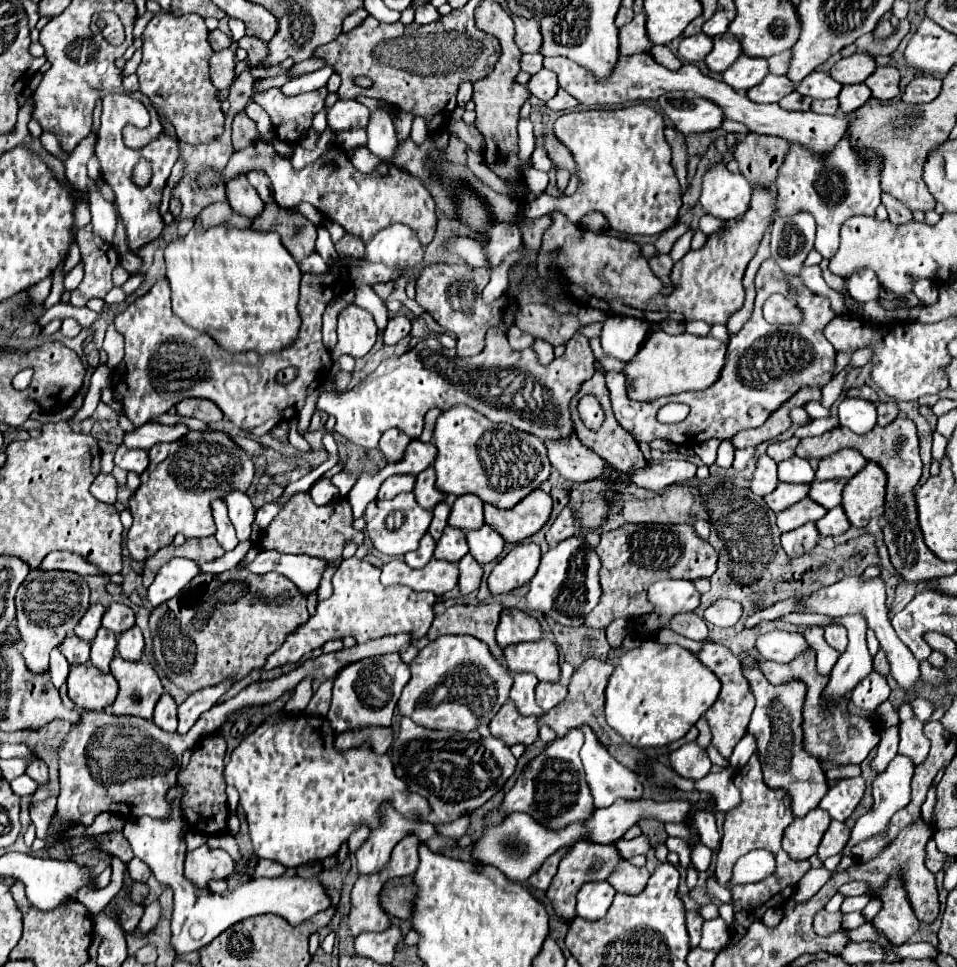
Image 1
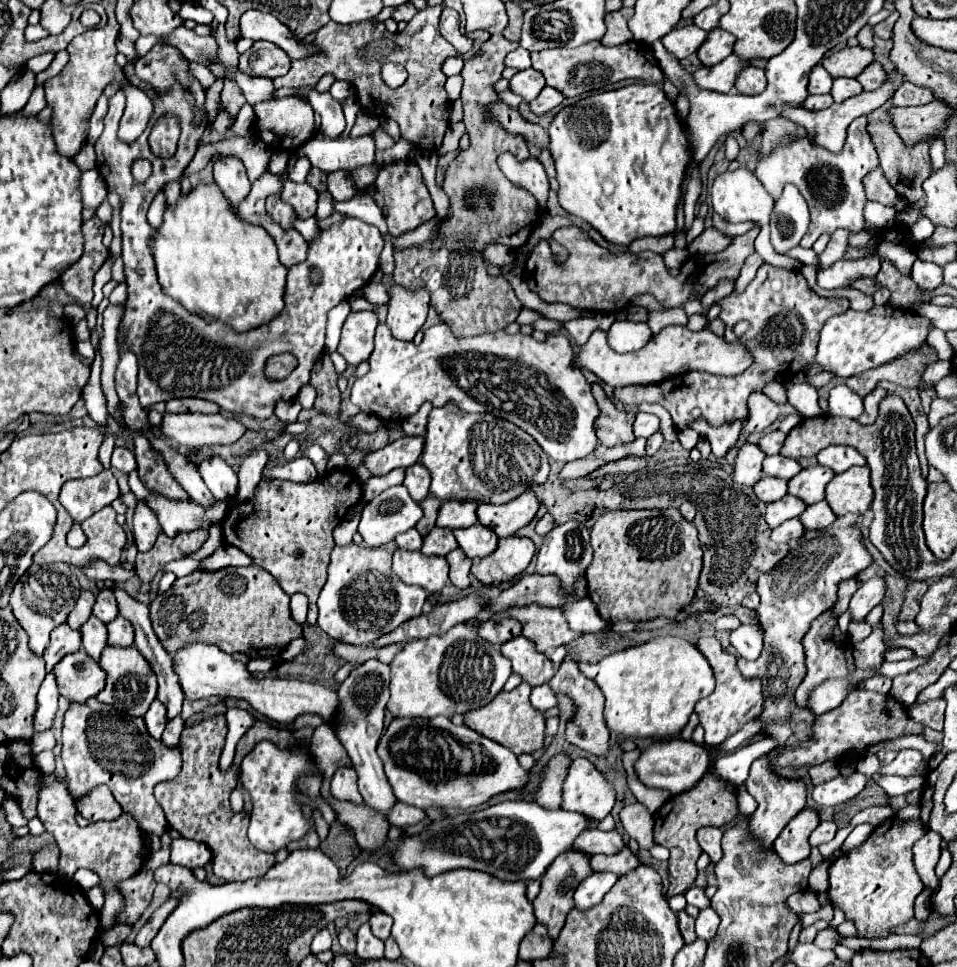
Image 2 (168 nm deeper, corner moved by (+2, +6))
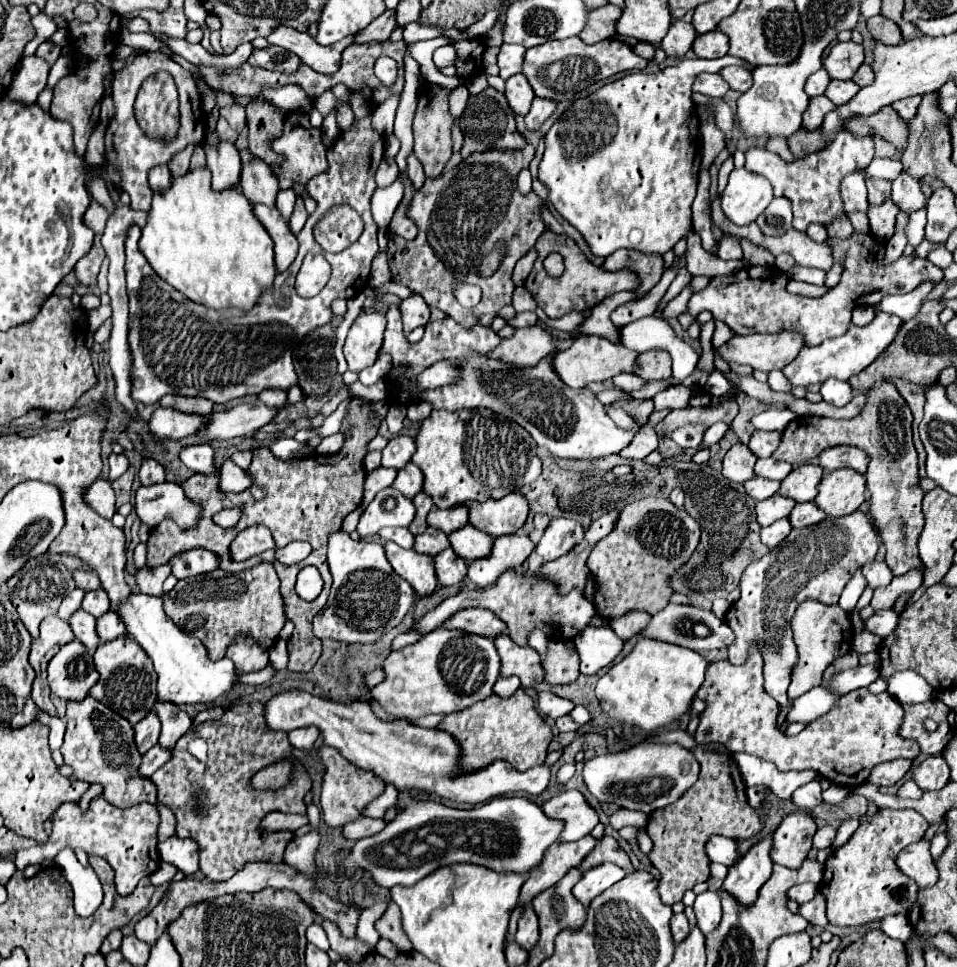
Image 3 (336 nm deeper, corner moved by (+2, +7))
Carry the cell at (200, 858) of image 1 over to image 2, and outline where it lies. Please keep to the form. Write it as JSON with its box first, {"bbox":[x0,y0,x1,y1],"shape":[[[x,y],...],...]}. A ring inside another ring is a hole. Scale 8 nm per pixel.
{"bbox":[170,838,212,870],"shape":[[[178,838],[172,842],[172,854],[170,854],[172,864],[180,864],[194,870],[198,866],[206,866],[210,858],[212,858],[212,852],[202,842],[188,840],[188,838]]]}

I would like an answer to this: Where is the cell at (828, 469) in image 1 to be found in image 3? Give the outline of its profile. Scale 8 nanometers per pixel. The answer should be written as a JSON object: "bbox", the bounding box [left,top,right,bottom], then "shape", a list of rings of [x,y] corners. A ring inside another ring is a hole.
{"bbox":[816,445,868,475],"shape":[[[850,445],[830,447],[830,449],[822,451],[816,461],[826,471],[836,471],[836,469],[848,467],[848,469],[854,469],[864,475],[868,469],[868,453],[860,451],[858,447],[850,447]]]}

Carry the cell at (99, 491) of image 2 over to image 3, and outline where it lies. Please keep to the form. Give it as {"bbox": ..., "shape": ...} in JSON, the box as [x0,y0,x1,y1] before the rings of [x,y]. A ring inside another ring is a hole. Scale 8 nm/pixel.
{"bbox":[84,479,116,519],"shape":[[[96,479],[86,495],[84,495],[86,503],[98,511],[100,517],[104,519],[112,519],[114,513],[116,513],[116,507],[114,507],[114,491],[112,491],[112,485],[106,481],[106,479]]]}

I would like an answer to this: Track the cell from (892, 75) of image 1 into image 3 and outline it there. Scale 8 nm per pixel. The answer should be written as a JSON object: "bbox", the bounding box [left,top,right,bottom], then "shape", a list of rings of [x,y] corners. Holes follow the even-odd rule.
{"bbox":[852,65,872,87],"shape":[[[860,65],[860,69],[854,73],[852,81],[860,87],[866,87],[872,83],[872,67],[870,65]]]}

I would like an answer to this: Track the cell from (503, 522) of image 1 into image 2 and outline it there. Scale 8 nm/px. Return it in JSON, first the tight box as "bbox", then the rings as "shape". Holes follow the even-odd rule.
{"bbox":[476,490,540,538],"shape":[[[528,490],[502,506],[480,504],[476,514],[478,514],[478,522],[490,526],[498,534],[498,538],[508,538],[516,534],[520,528],[528,526],[534,520],[538,508],[540,508],[540,500],[536,500],[536,494]]]}

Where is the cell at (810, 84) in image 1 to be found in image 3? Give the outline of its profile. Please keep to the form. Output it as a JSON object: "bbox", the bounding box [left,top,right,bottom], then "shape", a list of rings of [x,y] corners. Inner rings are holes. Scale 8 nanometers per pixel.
{"bbox":[804,69,830,97],"shape":[[[820,69],[820,71],[816,71],[816,73],[812,73],[812,75],[808,77],[804,91],[808,93],[808,97],[816,97],[816,95],[822,95],[822,93],[826,91],[828,83],[830,83],[828,73],[826,73],[824,69]]]}

